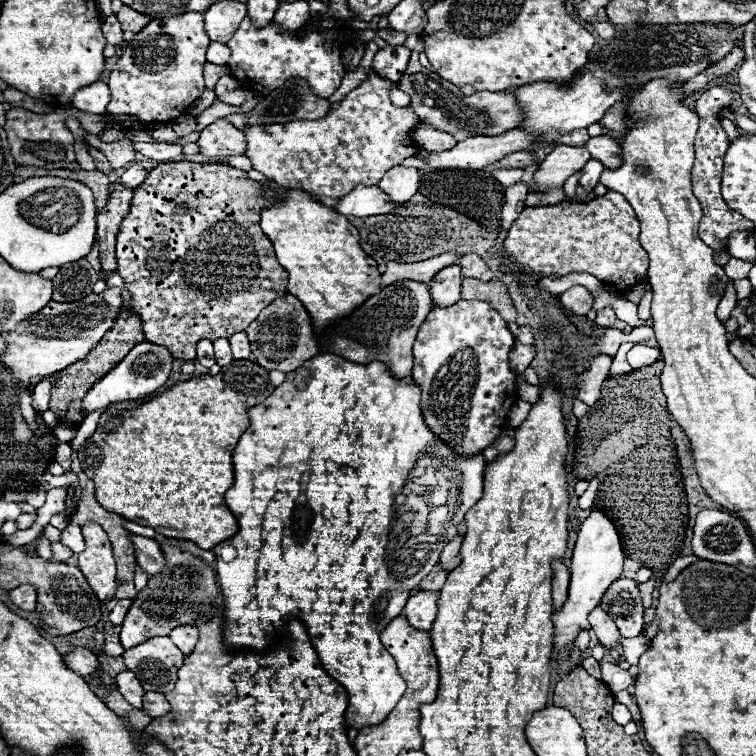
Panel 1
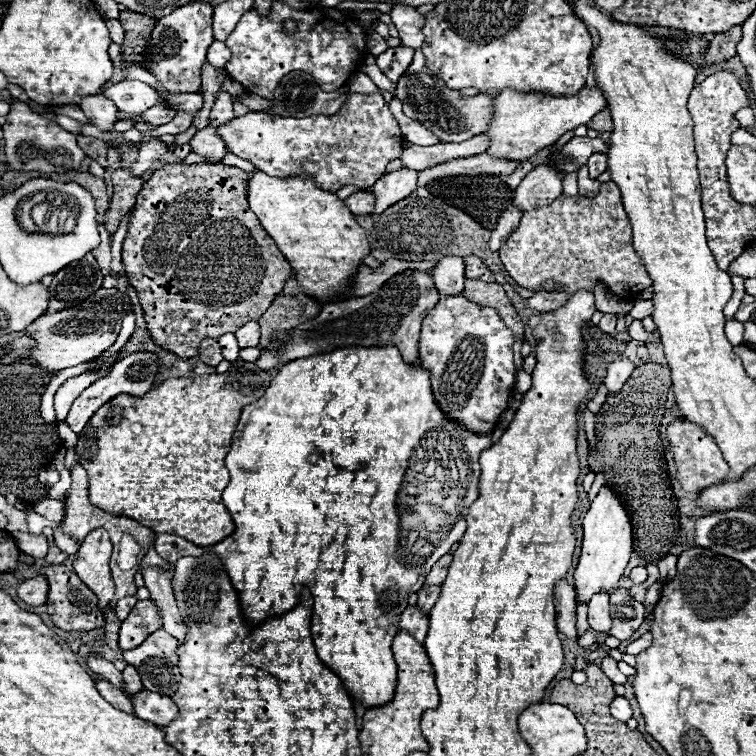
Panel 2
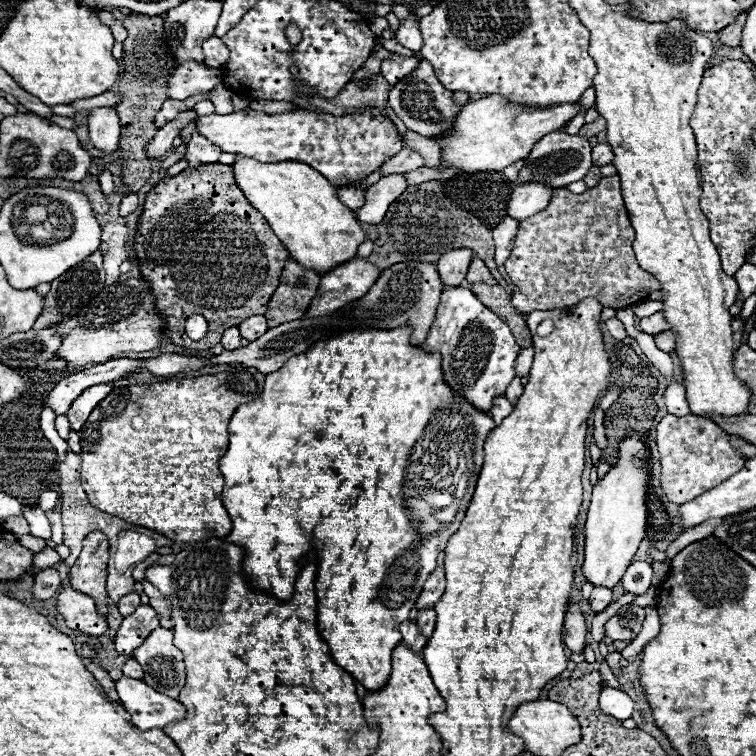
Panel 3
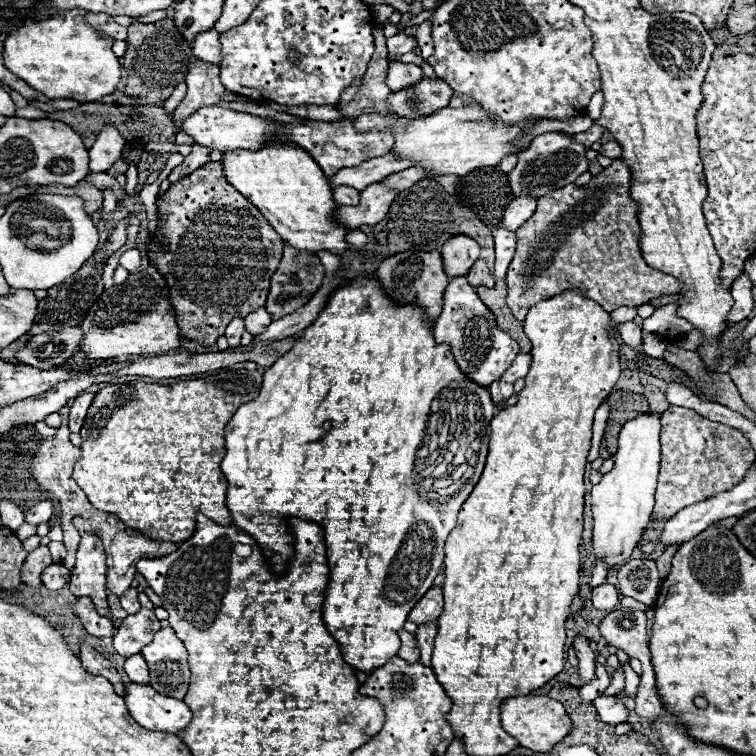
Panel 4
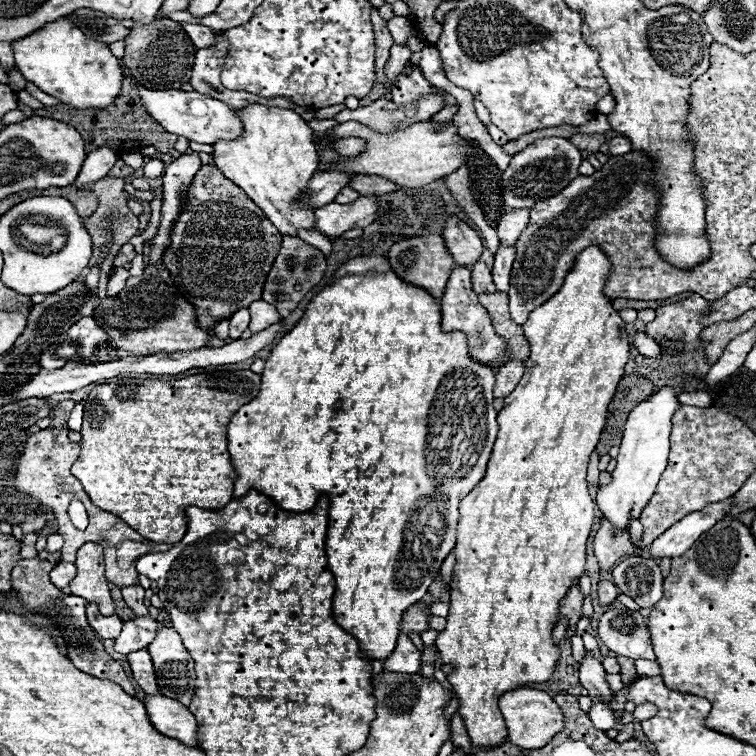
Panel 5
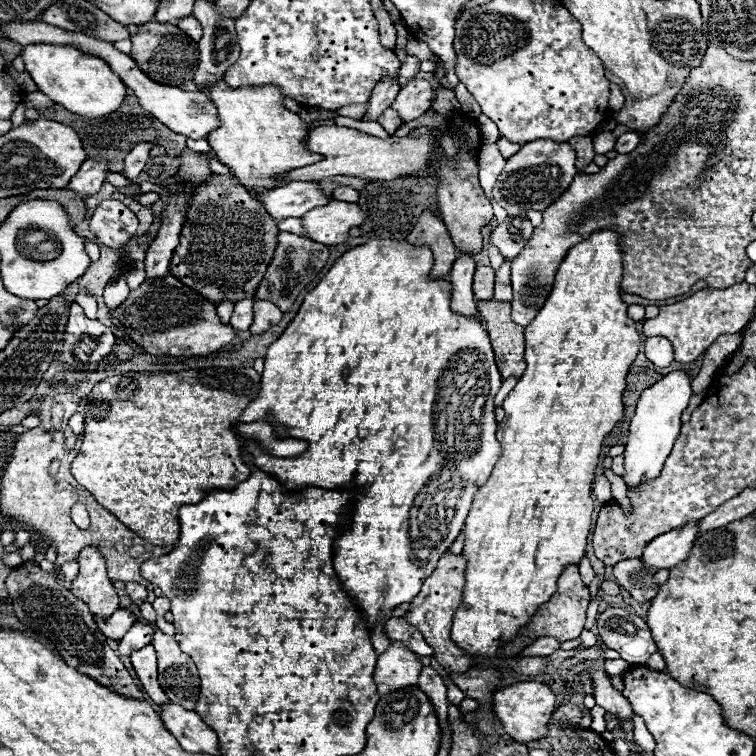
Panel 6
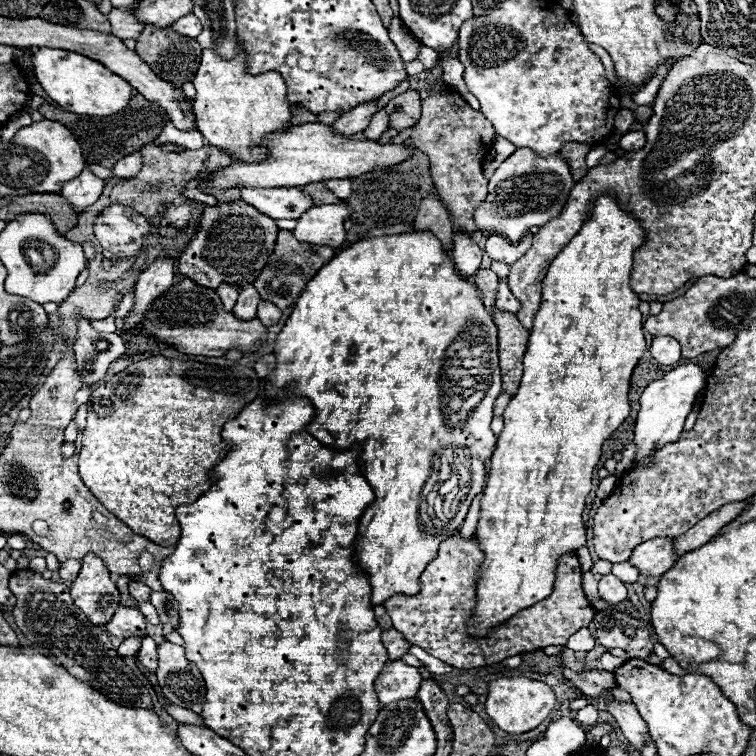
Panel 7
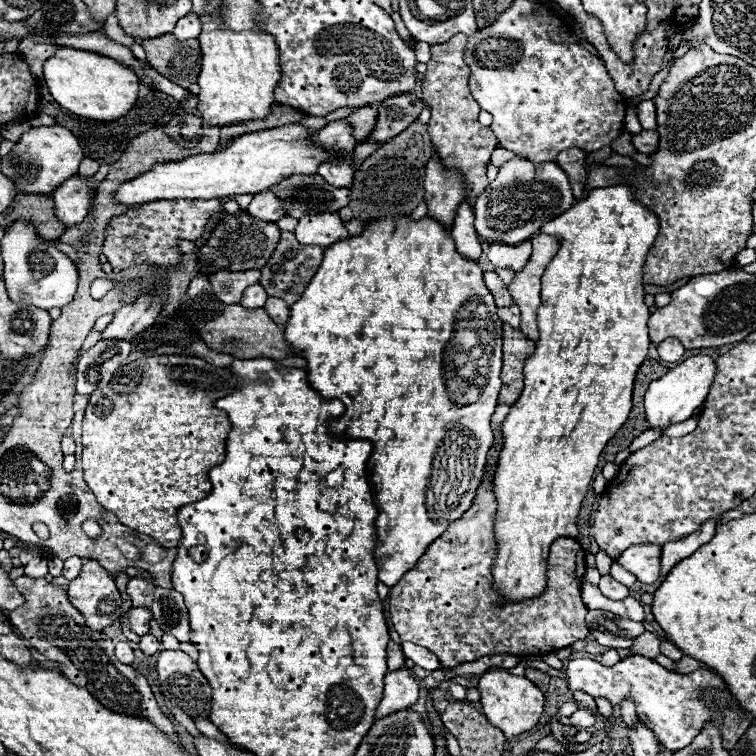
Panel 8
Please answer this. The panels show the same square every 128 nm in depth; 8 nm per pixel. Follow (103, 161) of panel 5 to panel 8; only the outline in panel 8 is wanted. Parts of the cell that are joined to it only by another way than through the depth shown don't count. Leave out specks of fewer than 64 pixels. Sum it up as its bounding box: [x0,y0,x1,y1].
[54,176,94,228]

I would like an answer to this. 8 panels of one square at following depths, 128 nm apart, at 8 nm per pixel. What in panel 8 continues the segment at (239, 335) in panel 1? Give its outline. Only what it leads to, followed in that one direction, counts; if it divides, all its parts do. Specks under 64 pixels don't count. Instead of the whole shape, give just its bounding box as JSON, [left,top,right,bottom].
[264,296,290,324]

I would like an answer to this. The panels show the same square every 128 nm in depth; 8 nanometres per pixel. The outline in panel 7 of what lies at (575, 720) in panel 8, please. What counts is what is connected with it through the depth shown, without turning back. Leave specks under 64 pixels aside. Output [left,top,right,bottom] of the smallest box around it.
[576,706,598,726]

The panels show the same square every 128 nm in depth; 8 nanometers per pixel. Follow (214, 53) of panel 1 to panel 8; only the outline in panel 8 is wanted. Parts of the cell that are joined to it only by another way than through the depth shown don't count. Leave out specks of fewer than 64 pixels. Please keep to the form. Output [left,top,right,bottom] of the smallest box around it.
[174,14,202,40]

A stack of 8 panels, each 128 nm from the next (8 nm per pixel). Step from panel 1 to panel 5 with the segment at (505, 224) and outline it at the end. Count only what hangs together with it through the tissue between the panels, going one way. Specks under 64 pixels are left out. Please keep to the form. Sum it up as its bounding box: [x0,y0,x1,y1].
[492,244,514,292]

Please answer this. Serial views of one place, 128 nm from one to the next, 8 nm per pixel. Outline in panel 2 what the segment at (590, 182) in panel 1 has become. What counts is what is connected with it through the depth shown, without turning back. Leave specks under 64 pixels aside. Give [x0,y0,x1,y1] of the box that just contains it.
[588,154,608,178]

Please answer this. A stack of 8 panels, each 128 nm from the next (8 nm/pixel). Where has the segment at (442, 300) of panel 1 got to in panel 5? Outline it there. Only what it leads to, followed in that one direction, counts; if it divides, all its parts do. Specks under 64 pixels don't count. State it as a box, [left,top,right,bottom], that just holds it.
[442,216,484,266]

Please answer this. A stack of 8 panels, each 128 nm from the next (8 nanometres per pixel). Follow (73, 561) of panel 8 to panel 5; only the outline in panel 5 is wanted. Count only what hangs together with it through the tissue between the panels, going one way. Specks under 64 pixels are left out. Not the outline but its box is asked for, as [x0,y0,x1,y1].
[50,562,76,588]

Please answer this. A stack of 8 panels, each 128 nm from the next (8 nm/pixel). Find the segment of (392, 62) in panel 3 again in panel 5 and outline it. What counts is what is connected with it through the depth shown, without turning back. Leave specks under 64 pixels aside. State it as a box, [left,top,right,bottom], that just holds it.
[392,68,432,106]

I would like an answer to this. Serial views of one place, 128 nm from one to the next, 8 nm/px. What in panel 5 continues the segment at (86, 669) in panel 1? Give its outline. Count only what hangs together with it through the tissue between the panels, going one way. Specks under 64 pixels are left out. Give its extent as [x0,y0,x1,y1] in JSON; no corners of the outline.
[144,694,200,748]

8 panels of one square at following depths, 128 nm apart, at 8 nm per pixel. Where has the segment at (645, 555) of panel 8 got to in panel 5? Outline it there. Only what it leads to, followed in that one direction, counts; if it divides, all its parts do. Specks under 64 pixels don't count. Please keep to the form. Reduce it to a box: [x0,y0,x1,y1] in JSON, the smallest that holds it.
[652,498,732,558]

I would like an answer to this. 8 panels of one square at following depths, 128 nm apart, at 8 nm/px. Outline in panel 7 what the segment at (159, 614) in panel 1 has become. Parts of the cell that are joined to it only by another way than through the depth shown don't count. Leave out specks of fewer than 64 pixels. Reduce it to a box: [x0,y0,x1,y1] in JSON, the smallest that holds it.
[118,636,140,656]

